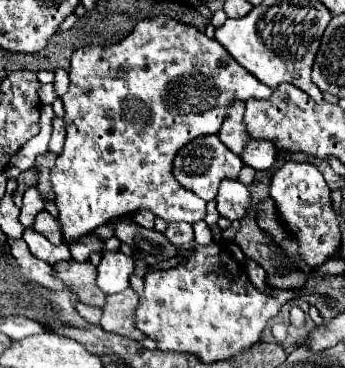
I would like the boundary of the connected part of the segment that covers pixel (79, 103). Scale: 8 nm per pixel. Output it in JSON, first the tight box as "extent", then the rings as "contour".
{"extent":[51,18,271,242],"contour":[[[147,18],[141,20],[133,32],[129,36],[125,36],[121,42],[117,44],[109,44],[109,46],[87,46],[87,48],[79,48],[73,52],[71,56],[71,70],[69,70],[69,90],[67,94],[61,96],[63,100],[63,108],[65,108],[65,146],[61,150],[61,154],[57,156],[57,164],[51,170],[51,182],[53,182],[53,190],[55,190],[55,206],[59,210],[59,220],[61,220],[61,228],[63,228],[63,236],[67,242],[77,242],[81,236],[93,232],[97,226],[107,224],[109,220],[113,220],[119,214],[135,214],[137,210],[149,210],[155,216],[163,218],[165,222],[189,222],[195,224],[199,220],[205,218],[205,200],[201,200],[199,196],[195,196],[193,192],[185,190],[181,184],[177,184],[177,180],[173,178],[171,172],[171,164],[173,158],[177,154],[177,150],[181,150],[187,142],[191,142],[197,136],[205,136],[205,134],[215,134],[221,128],[221,122],[227,114],[227,108],[235,102],[235,100],[249,100],[249,98],[259,98],[259,100],[267,100],[271,96],[271,88],[261,84],[253,74],[249,74],[245,68],[241,68],[231,56],[229,52],[225,52],[225,48],[221,48],[221,44],[217,44],[217,40],[207,38],[203,32],[199,32],[195,26],[189,24],[181,24],[173,18]]]}

